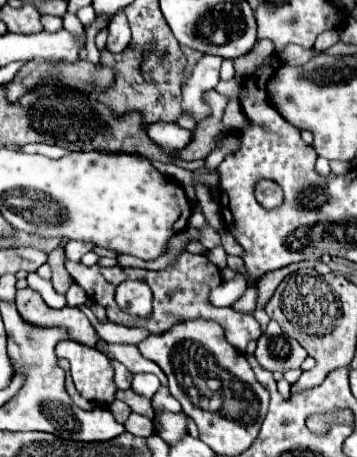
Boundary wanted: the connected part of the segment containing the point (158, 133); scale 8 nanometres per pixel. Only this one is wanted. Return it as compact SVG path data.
M152 123L148 129L148 137L168 155L176 157L180 149L184 149L190 143L192 133L186 129L180 129L174 123Z

